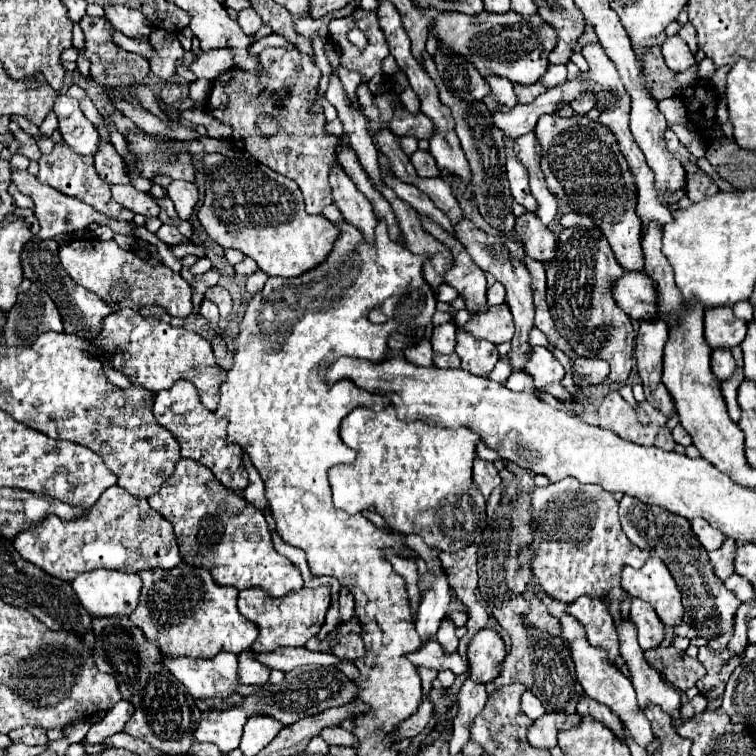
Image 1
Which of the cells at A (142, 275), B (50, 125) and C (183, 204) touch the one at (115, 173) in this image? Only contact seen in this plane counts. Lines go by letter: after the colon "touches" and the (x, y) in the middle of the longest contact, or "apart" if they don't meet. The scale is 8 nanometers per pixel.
A: apart
B: apart
C: apart

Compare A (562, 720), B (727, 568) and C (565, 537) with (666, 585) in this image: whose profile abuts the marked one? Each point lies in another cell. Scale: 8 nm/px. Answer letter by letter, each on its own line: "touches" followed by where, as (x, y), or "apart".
A: apart
B: apart
C: touches (632, 567)

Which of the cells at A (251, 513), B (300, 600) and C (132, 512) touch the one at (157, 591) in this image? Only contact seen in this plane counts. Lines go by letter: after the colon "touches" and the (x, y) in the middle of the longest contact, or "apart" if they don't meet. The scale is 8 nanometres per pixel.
A: touches (210, 575)
B: touches (247, 619)
C: touches (160, 567)

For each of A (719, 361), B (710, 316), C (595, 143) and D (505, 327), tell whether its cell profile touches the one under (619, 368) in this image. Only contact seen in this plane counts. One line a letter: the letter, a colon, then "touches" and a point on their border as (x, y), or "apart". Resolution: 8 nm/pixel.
A: apart
B: apart
C: touches (610, 246)
D: apart

